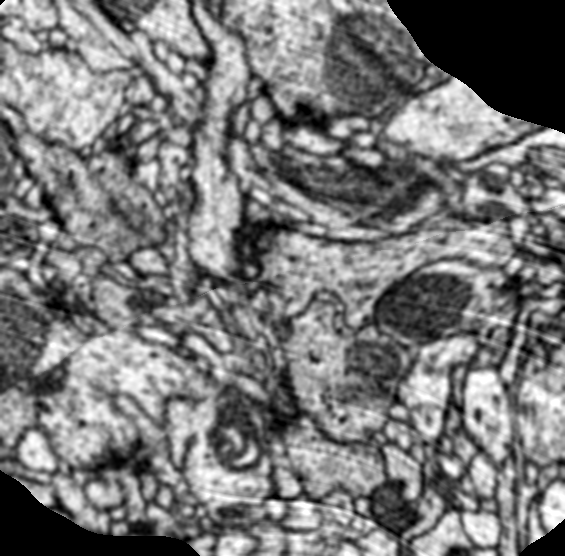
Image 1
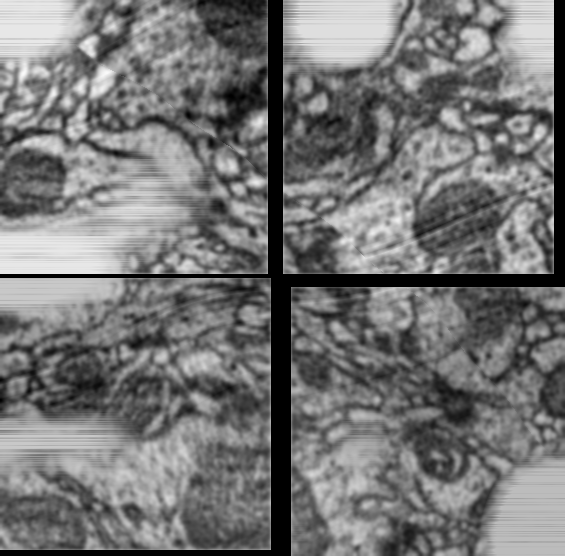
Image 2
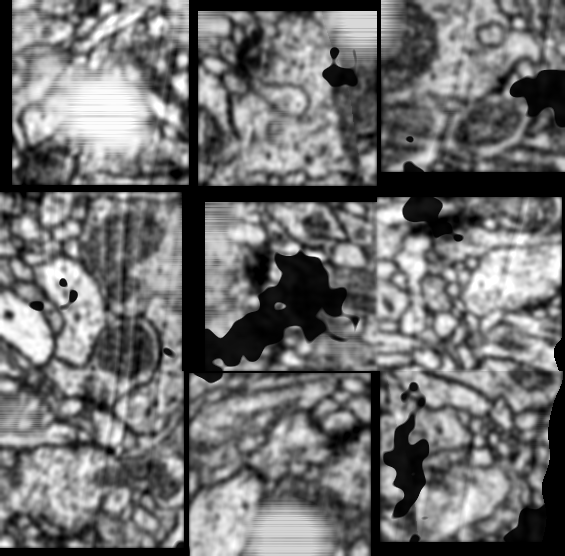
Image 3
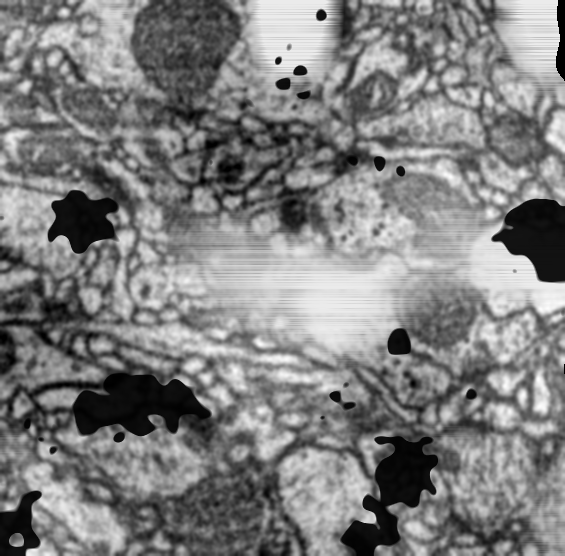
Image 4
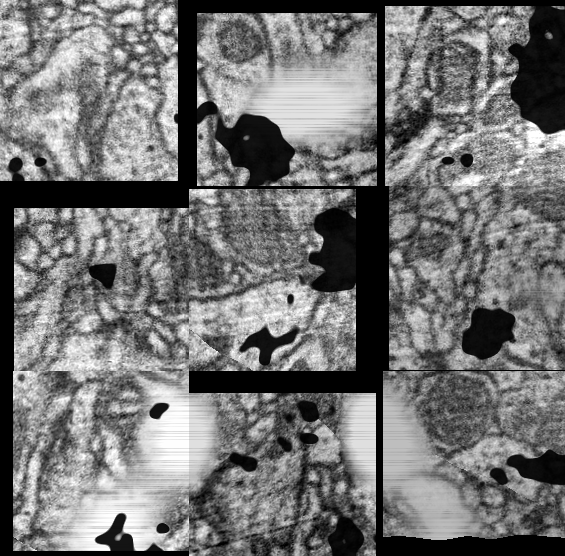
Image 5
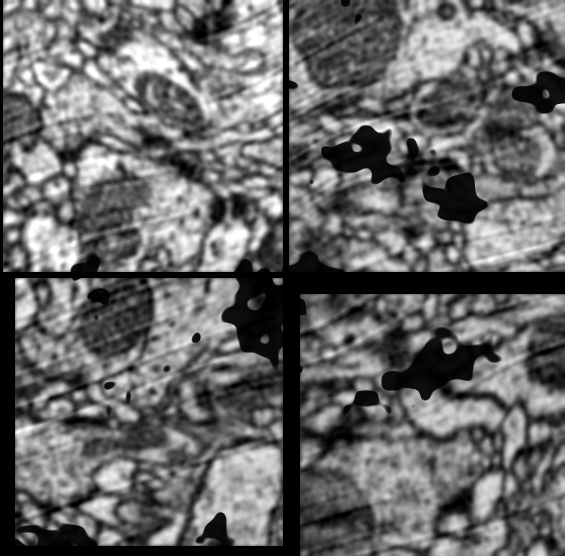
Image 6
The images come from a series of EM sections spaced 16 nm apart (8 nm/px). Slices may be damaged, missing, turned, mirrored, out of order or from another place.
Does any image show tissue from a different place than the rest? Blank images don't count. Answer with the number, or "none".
none

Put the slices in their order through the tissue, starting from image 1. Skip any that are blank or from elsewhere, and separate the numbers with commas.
1, 2, 6, 4, 3, 5

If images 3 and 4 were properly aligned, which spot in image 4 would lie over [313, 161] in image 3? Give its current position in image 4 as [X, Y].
[237, 105]

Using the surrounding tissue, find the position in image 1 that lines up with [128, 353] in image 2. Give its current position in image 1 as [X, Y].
[34, 199]

